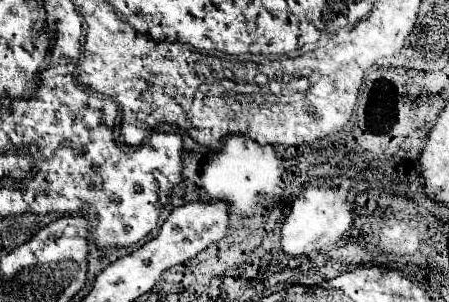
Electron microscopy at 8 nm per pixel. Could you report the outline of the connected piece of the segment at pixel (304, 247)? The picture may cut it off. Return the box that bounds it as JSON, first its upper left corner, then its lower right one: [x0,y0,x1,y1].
[281,185,353,257]

